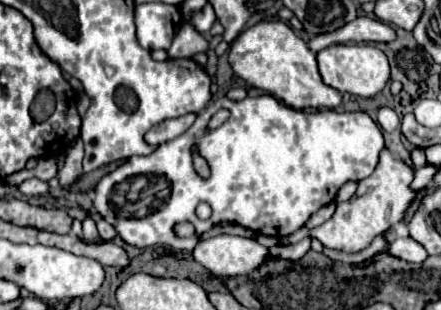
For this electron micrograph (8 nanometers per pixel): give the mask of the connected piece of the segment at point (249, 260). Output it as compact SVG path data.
M217 235L199 241L193 249L195 261L223 279L249 275L255 267L261 267L267 261L267 255L269 249L259 245L255 239L233 235Z

